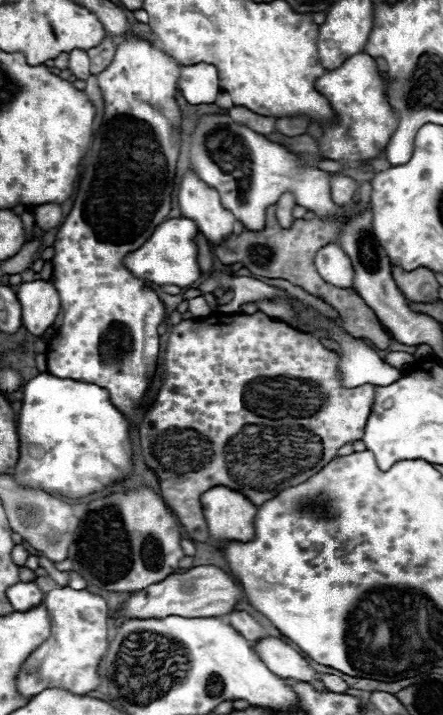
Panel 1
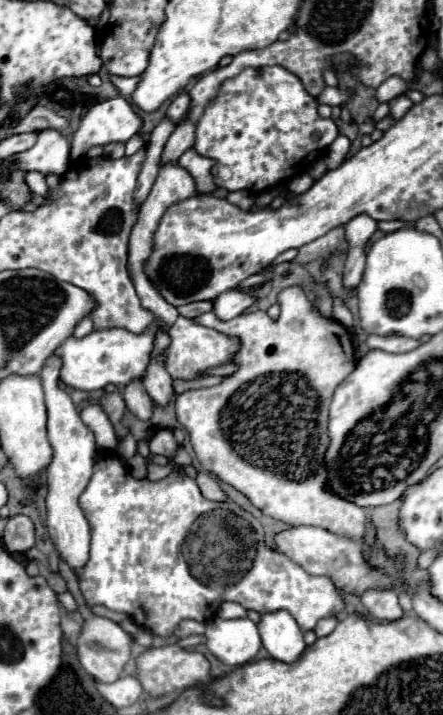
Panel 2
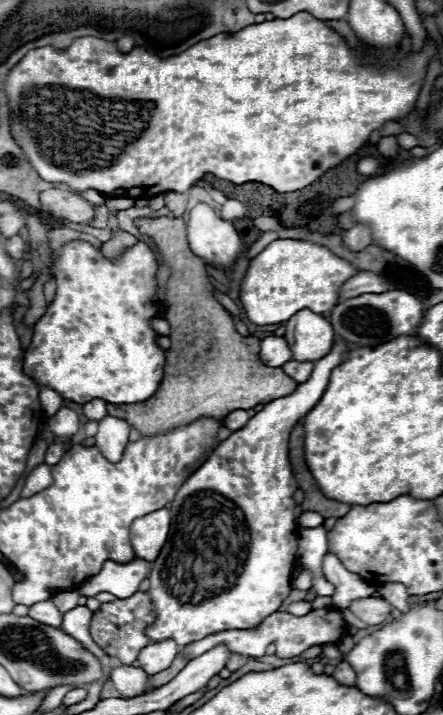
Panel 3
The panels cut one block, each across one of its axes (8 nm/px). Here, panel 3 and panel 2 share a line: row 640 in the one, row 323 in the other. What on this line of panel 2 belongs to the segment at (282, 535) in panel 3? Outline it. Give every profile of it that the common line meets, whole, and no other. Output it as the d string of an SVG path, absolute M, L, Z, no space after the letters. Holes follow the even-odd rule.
M182 316L168 330L168 334L172 336L172 344L170 344L168 352L166 352L166 368L168 368L172 378L186 378L186 380L200 378L200 372L204 368L222 366L222 364L230 362L234 350L238 348L238 340L222 336L220 332L214 332L214 330L202 328L194 320L186 320ZM152 322L144 334L132 334L124 328L106 328L106 330L94 330L84 338L70 336L66 342L62 342L54 354L60 358L60 382L64 382L68 388L74 390L100 390L106 384L114 386L126 386L134 378L142 378L144 368L150 364L152 356L152 342L154 334L160 330L158 322Z

